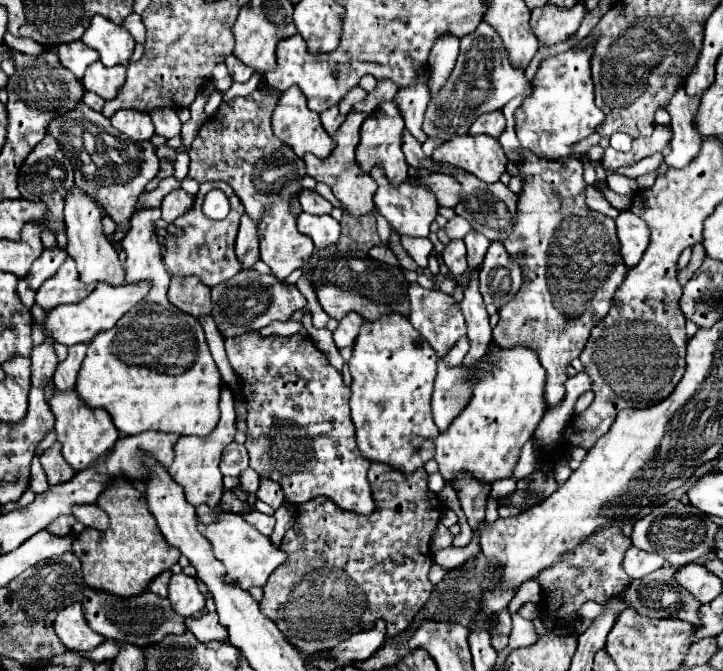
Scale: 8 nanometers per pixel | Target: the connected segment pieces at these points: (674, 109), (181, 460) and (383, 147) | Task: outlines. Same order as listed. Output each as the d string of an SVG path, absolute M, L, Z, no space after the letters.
M679 89L671 103L667 105L667 113L671 115L671 153L665 157L665 163L673 169L683 169L687 167L693 157L701 149L701 133L695 125L695 113L699 109L697 99L691 99L685 95L683 89Z
M225 385L221 389L219 407L221 407L221 419L207 437L179 437L175 445L175 461L169 467L169 475L185 489L185 497L191 505L207 503L209 507L217 507L223 495L223 475L219 471L219 461L223 449L235 437L235 401L229 387Z
M385 101L381 105L377 105L377 109L373 111L371 117L365 119L363 129L361 129L361 139L359 139L359 147L355 151L357 155L357 163L369 171L373 165L383 165L385 173L389 177L389 181L393 185L399 185L401 181L405 181L407 173L407 163L403 157L403 131L405 131L405 123L403 123L403 113L401 109L395 105L395 101Z

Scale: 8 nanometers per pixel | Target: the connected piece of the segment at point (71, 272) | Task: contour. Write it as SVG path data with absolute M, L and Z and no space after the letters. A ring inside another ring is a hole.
M65 261L59 267L59 273L55 273L55 277L49 277L39 287L35 301L47 311L63 303L77 303L85 299L93 289L95 285L83 285L83 281L79 281L75 261Z

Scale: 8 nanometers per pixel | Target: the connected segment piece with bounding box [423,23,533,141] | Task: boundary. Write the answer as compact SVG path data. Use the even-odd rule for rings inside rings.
M483 23L483 29L475 29L471 33L471 39L461 39L461 51L457 57L457 65L447 79L447 85L439 93L437 99L433 99L425 113L423 131L427 135L439 135L443 141L449 141L451 137L465 135L471 127L471 123L489 111L503 109L513 97L529 97L533 93L533 83L527 79L525 69L513 67L507 51L503 49L503 41L493 27Z

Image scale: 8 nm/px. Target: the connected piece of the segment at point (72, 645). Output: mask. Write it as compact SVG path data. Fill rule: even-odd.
M73 603L71 607L59 611L53 627L69 651L91 651L105 641L103 635L95 633L87 625L81 603Z

